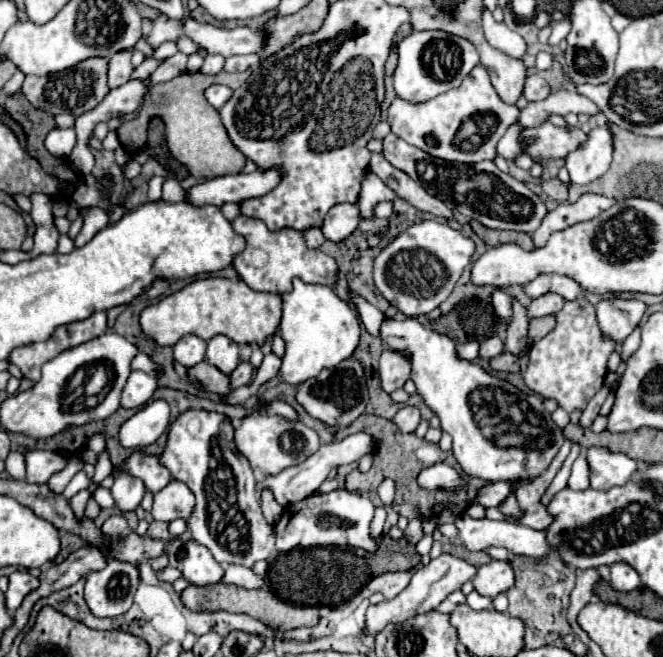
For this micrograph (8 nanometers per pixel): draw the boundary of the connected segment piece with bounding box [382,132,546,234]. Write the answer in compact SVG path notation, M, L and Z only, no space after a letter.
M388 134L384 138L384 150L382 154L386 160L406 172L416 184L420 184L430 196L436 196L444 204L448 204L452 210L458 210L468 220L478 220L480 224L488 228L500 228L500 230L518 230L518 232L534 232L544 214L546 206L544 202L526 188L524 182L512 178L510 174L500 172L494 162L480 162L480 164L454 164L446 160L438 160L422 152L420 148L400 140L396 134Z

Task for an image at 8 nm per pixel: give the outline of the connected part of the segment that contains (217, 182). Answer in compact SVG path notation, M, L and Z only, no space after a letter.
M278 170L268 172L252 172L252 174L232 174L232 176L218 176L206 182L192 186L186 192L186 200L192 204L214 204L222 206L224 202L240 202L246 198L264 196L280 182Z

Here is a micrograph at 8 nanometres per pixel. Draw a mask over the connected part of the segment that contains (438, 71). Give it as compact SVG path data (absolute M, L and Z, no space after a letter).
M442 30L412 32L398 42L398 68L394 72L396 94L408 102L426 102L438 94L456 88L478 64L478 52L472 42Z

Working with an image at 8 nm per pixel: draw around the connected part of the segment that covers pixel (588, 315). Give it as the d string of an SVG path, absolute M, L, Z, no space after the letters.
M580 296L578 300L564 304L564 308L556 314L556 328L542 340L534 342L528 350L530 364L522 374L524 382L532 392L544 398L554 398L560 408L568 412L582 412L604 384L604 376L608 372L606 364L614 352L614 346L614 342L602 340L596 310L584 296Z

